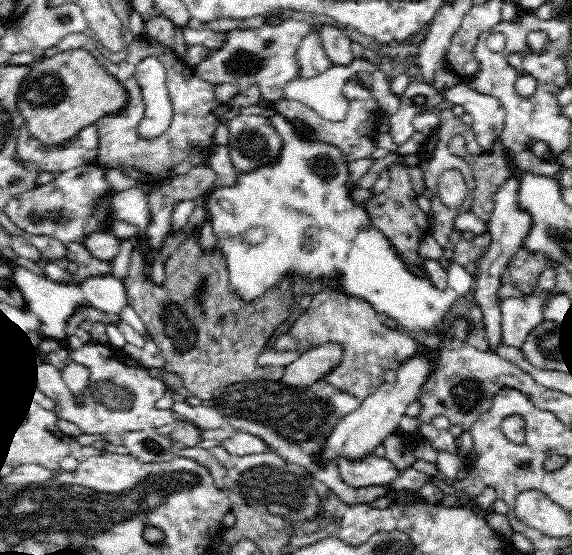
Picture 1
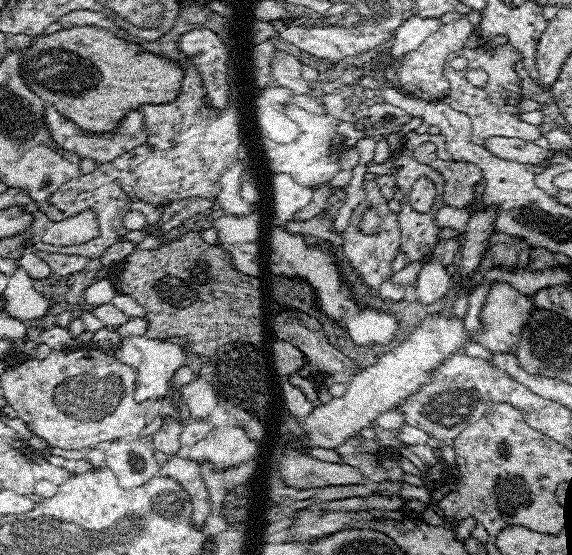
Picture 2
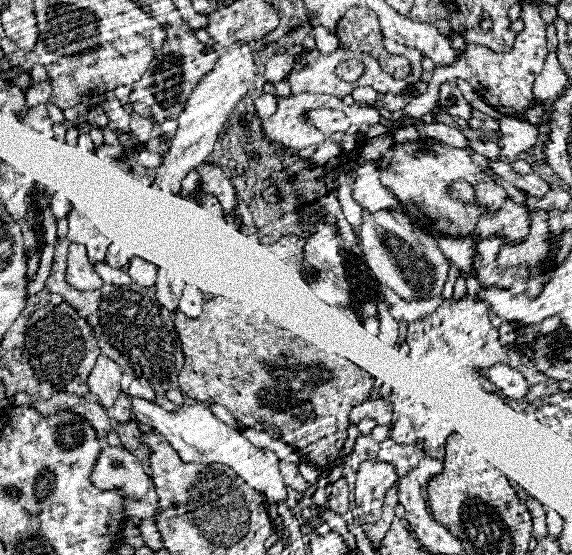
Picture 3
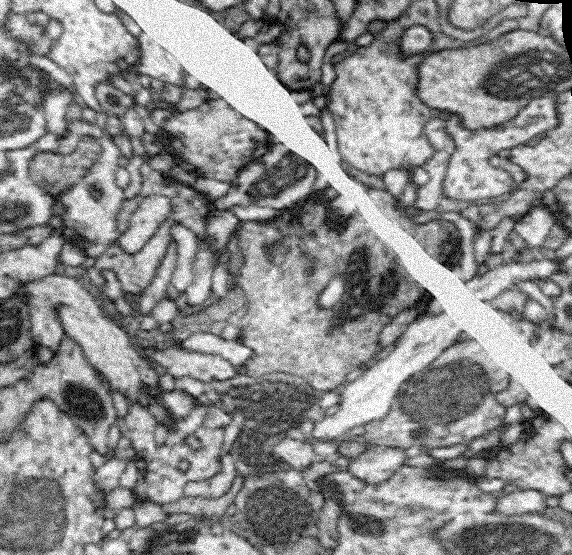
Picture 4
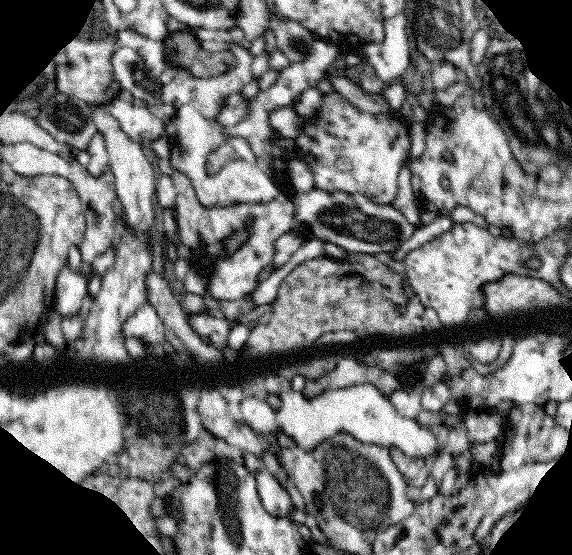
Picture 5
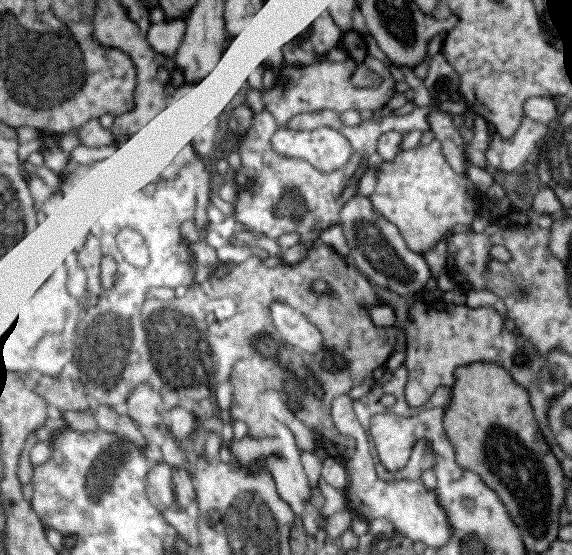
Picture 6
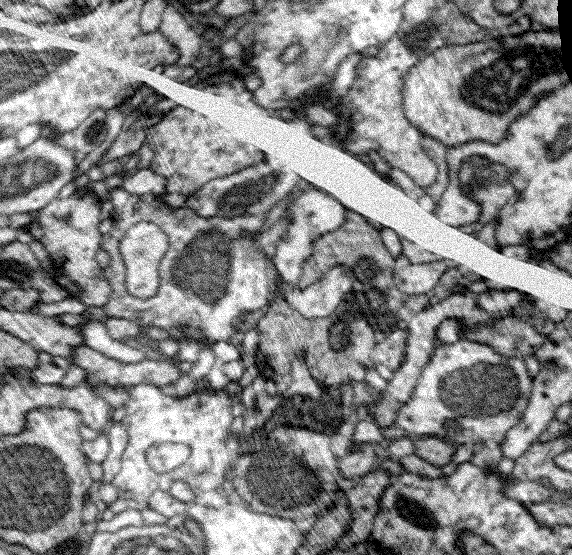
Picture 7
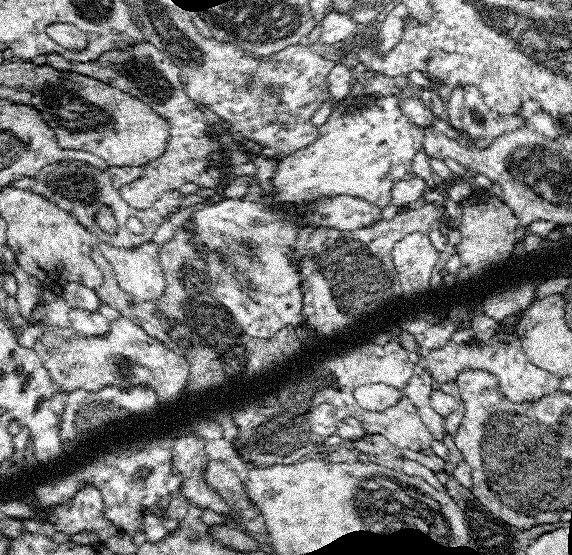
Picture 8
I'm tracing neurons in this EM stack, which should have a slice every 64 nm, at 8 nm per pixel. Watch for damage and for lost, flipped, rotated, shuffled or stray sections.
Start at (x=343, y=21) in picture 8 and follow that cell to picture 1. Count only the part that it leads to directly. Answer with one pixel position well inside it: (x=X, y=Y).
(x=310, y=56)

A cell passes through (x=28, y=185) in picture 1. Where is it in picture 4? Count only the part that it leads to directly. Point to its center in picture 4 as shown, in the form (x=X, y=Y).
(x=549, y=157)

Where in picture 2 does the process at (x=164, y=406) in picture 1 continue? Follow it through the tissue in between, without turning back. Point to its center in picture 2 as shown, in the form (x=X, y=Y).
(x=155, y=366)

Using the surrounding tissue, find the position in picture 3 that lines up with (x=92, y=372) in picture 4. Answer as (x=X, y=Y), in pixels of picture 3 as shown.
(x=194, y=81)

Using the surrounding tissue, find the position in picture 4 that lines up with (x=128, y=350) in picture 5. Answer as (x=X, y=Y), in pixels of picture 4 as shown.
(x=174, y=439)

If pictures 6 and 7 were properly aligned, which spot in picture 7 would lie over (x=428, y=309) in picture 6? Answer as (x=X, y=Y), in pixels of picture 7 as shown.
(x=342, y=132)

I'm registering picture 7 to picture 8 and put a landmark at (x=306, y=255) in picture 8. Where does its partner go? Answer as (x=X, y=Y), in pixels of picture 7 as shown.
(x=254, y=236)

